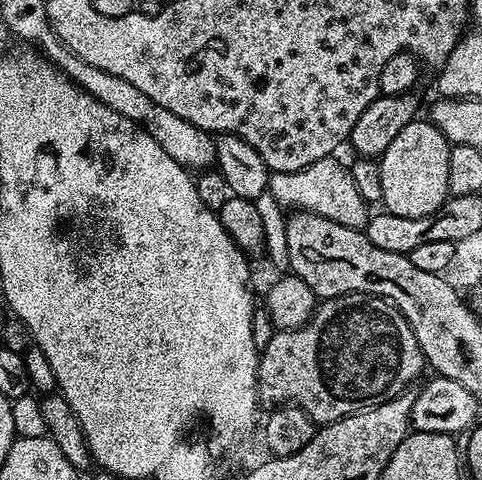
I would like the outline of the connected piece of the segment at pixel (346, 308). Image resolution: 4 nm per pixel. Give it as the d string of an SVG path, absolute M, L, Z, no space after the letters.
M355 292L320 300L312 317L300 328L273 331L270 342L266 342L260 352L256 391L261 405L301 408L317 425L323 426L394 398L405 391L411 385L408 383L425 368L426 361L414 338L414 330L410 330L400 311L378 296Z

